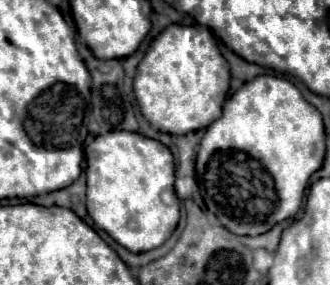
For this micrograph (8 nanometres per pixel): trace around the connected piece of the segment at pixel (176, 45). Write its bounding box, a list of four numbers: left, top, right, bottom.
[133,25,229,135]

